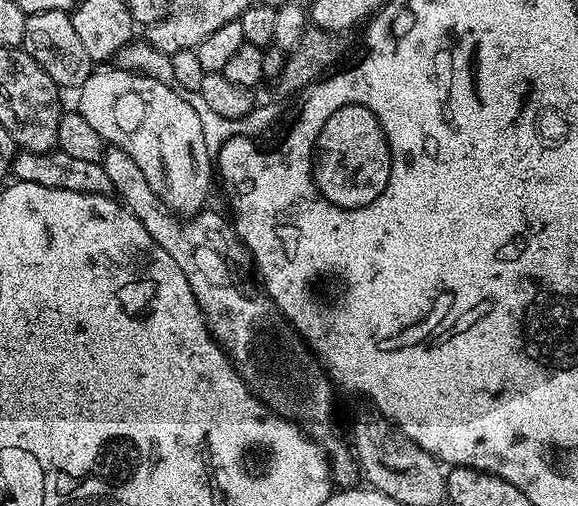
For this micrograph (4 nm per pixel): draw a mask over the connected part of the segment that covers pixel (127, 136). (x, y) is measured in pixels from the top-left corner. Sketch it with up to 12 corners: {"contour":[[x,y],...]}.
{"contour":[[99,68],[78,113],[172,212],[208,205],[213,156],[174,85]]}

